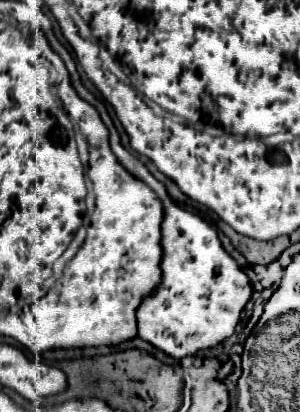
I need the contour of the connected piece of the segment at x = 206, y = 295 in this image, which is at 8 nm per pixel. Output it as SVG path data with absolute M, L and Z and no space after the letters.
M112 135L110 139L110 147L122 167L136 179L144 181L158 195L164 207L160 225L162 277L156 289L146 299L142 299L140 307L136 309L138 335L174 359L182 359L186 355L198 353L200 349L218 345L234 333L240 311L252 295L248 277L244 275L240 265L222 249L216 231L204 219L176 207L168 197L164 185L150 175L150 171L136 159L136 155L120 145L116 135Z

